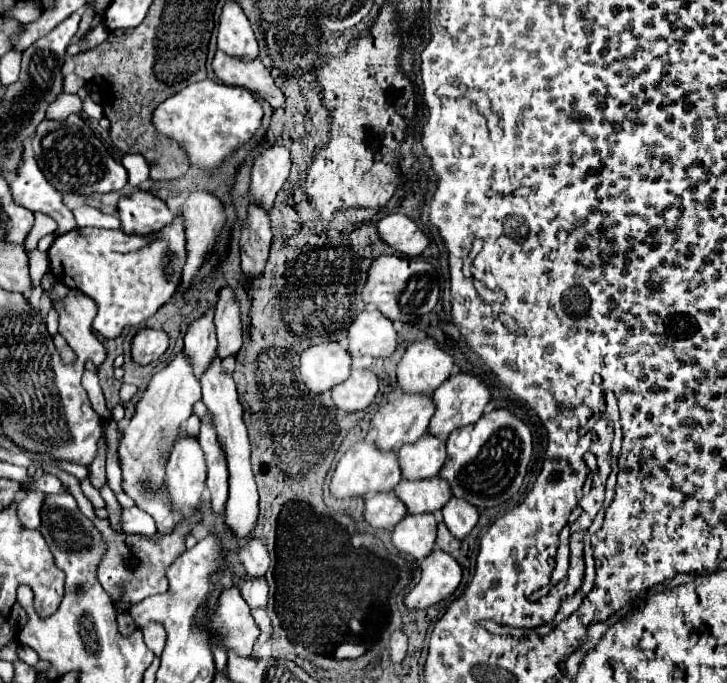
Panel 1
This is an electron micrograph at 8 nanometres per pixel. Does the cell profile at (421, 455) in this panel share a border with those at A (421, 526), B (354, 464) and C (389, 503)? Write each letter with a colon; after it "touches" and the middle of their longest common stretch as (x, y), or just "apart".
A: apart
B: touches (398, 462)
C: apart

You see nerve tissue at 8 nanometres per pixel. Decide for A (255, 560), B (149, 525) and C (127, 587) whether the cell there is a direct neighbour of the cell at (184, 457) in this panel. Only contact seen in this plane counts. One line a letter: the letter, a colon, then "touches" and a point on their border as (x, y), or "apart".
A: apart
B: apart
C: touches (194, 508)

